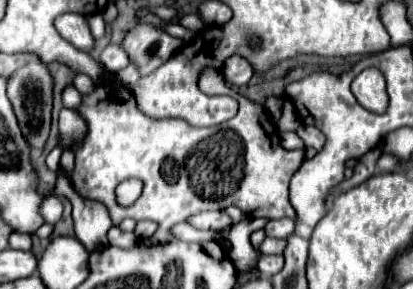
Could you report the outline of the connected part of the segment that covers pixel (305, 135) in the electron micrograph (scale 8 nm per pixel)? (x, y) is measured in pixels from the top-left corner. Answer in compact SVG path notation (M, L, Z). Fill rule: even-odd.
M302 125L298 131L296 131L302 141L308 145L308 147L314 147L316 151L320 151L324 147L324 133L320 133L316 127L306 127Z

